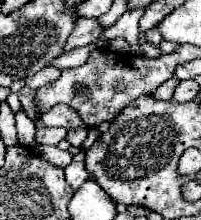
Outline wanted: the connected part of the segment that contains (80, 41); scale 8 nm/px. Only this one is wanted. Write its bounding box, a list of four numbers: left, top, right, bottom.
[65,19,103,51]

